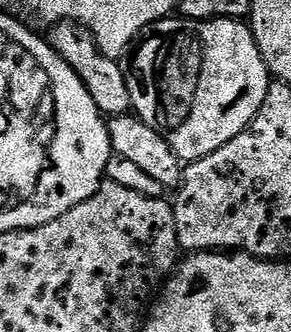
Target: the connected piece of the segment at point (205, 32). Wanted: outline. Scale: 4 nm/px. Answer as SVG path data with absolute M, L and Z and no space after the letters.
M183 17L159 19L158 22L151 23L132 44L130 54L126 59L126 74L128 76L128 92L132 102L132 111L136 118L141 119L143 123L156 130L174 149L176 156L181 161L201 159L218 149L222 149L222 145L234 141L234 137L238 137L238 133L245 131L254 121L256 114L262 109L270 86L270 72L264 63L262 53L258 49L256 38L252 35L251 26L238 19L186 19Z

